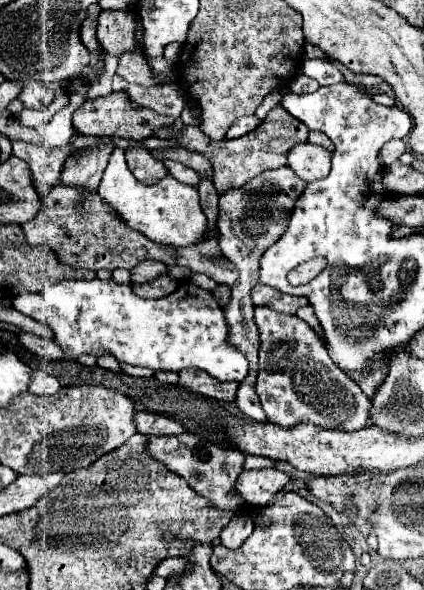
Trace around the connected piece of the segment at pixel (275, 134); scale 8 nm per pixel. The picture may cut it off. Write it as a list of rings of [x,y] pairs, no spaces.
[[[276,105],[270,111],[270,115],[254,131],[250,131],[248,135],[238,137],[238,139],[214,141],[214,139],[206,137],[194,125],[190,125],[190,127],[184,125],[178,133],[174,133],[174,125],[172,127],[160,127],[158,131],[154,131],[154,137],[174,141],[180,147],[186,147],[190,151],[198,151],[198,153],[206,155],[206,159],[210,159],[210,165],[214,167],[214,187],[220,193],[228,187],[244,185],[246,181],[250,181],[252,177],[260,175],[266,169],[276,169],[276,167],[286,165],[290,147],[294,147],[296,143],[308,141],[308,127],[304,123],[300,123],[298,119],[294,119],[290,113],[286,113],[280,105]]]

